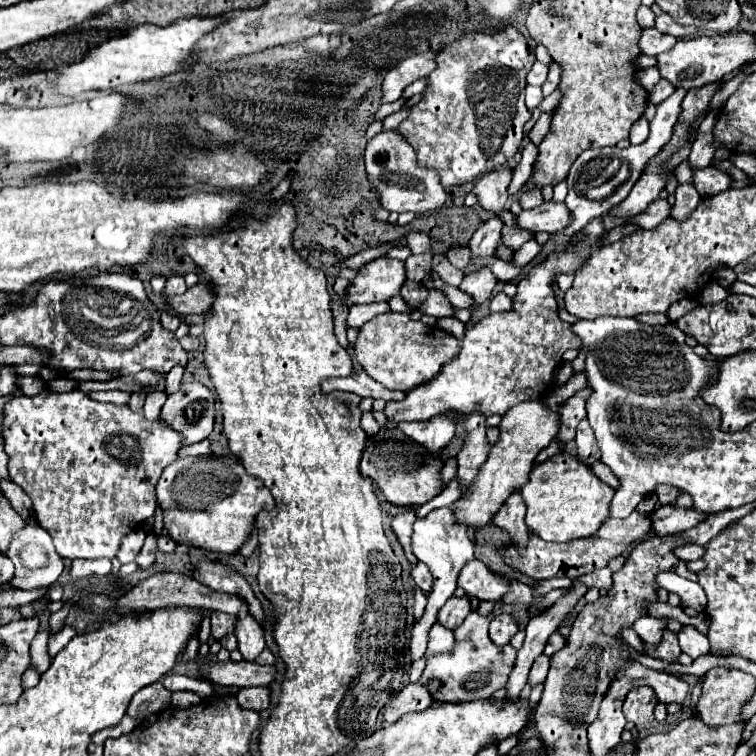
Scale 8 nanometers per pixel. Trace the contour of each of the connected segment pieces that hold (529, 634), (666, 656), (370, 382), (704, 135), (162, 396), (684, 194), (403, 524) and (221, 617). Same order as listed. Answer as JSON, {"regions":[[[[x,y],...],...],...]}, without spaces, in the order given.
{"regions":[[[[574,582],[574,590],[568,596],[560,598],[554,606],[546,608],[540,618],[534,618],[528,622],[524,646],[518,650],[514,670],[512,670],[510,680],[506,684],[506,700],[508,702],[514,702],[520,698],[520,692],[526,686],[526,678],[528,678],[528,672],[530,672],[534,660],[544,652],[544,646],[546,646],[550,634],[556,632],[562,618],[566,618],[570,614],[570,610],[586,594],[586,590],[588,590],[586,586]]],[[[664,628],[662,640],[658,644],[642,642],[642,646],[644,646],[644,654],[646,656],[658,658],[658,660],[664,660],[664,662],[670,662],[670,664],[676,664],[678,656],[682,654],[682,650],[678,646],[678,638],[676,638],[676,634],[670,628]]],[[[354,372],[348,378],[332,378],[326,380],[322,390],[332,392],[332,390],[342,390],[342,392],[354,392],[362,398],[382,398],[386,402],[390,400],[402,400],[406,396],[406,392],[400,390],[388,390],[384,388],[380,382],[374,382],[374,378],[370,378],[366,372]]],[[[712,110],[712,114],[706,116],[698,128],[692,152],[688,156],[692,170],[702,170],[702,168],[710,166],[714,160],[714,150],[712,150],[710,142],[712,142],[712,126],[714,126],[716,118],[718,118],[718,110]]],[[[150,392],[150,394],[146,396],[144,414],[146,414],[148,420],[156,420],[156,418],[158,418],[164,400],[166,400],[166,392]]],[[[680,184],[676,188],[676,204],[672,208],[672,218],[676,220],[684,220],[692,214],[692,210],[696,210],[698,202],[700,202],[700,194],[696,192],[696,188],[692,184]]],[[[410,510],[410,512],[404,512],[404,514],[396,516],[394,522],[392,522],[392,530],[396,532],[400,544],[404,546],[406,558],[410,560],[412,566],[416,564],[416,558],[414,558],[414,554],[412,554],[412,550],[410,550],[410,534],[412,534],[412,524],[414,524],[414,520],[416,520],[416,514],[414,514],[414,510]]],[[[212,612],[212,636],[214,640],[224,638],[226,634],[232,634],[236,630],[236,616],[234,614],[224,614],[224,612]]]]}

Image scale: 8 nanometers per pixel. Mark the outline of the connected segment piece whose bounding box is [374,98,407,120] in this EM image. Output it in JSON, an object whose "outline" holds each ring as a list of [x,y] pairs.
{"outline":[[[399,98],[397,101],[393,103],[382,104],[382,106],[375,114],[374,120],[383,120],[386,116],[389,116],[390,114],[401,110],[406,102],[407,99]]]}

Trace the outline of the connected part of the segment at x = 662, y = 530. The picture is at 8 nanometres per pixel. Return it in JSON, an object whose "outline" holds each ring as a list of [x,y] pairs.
{"outline":[[[660,506],[652,512],[652,530],[656,536],[668,536],[672,532],[682,532],[698,522],[706,520],[704,514],[698,514],[694,508],[676,508],[676,506]]]}

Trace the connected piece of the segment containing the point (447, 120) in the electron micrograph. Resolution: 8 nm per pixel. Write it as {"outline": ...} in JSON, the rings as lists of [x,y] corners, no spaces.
{"outline":[[[512,26],[494,36],[468,34],[462,40],[448,44],[436,56],[438,68],[428,76],[424,98],[412,106],[410,116],[398,126],[398,130],[402,130],[404,138],[414,146],[418,164],[434,168],[440,174],[444,188],[474,182],[482,174],[504,166],[518,152],[524,138],[524,124],[530,120],[530,112],[524,104],[524,88],[526,74],[534,60],[534,50],[528,40]]]}

